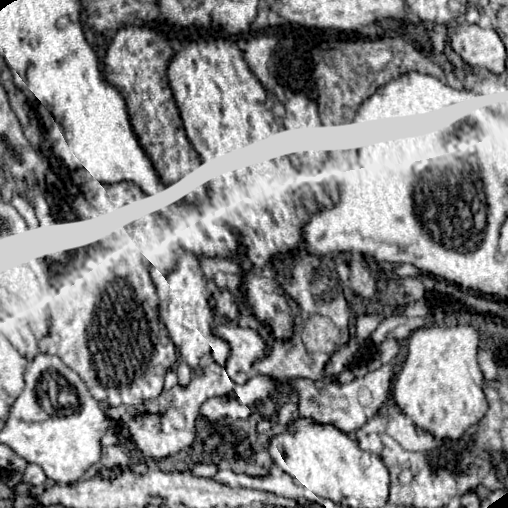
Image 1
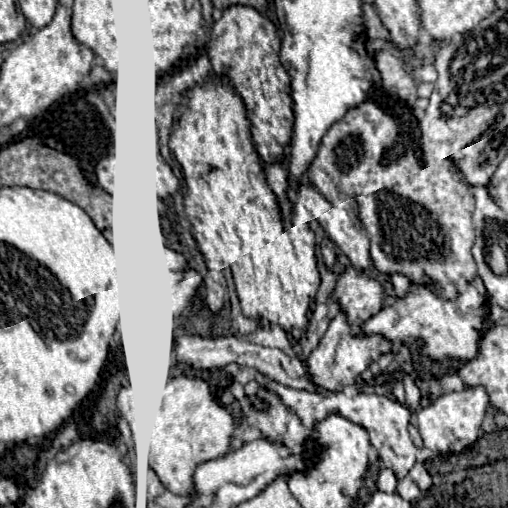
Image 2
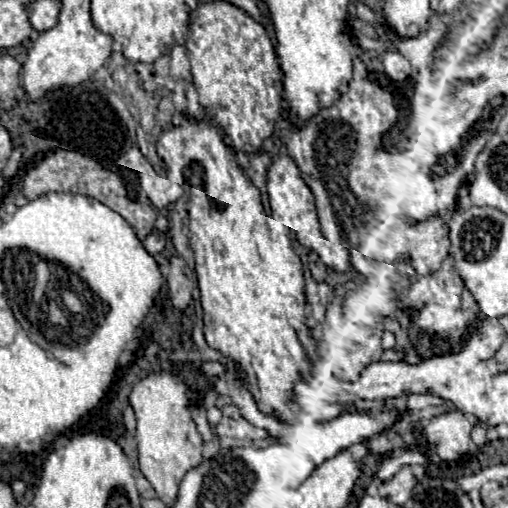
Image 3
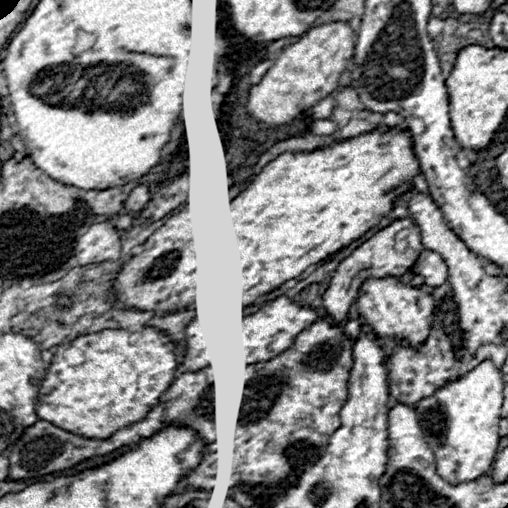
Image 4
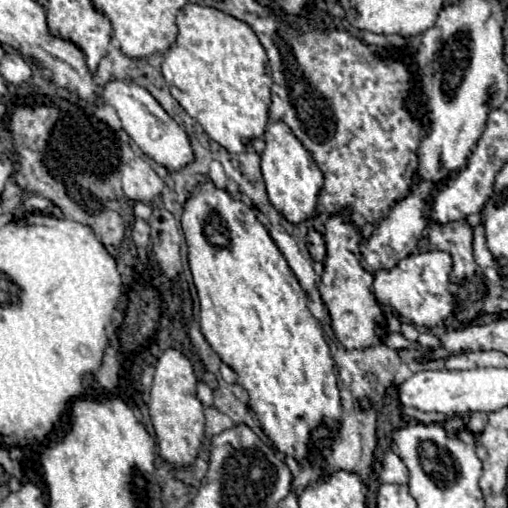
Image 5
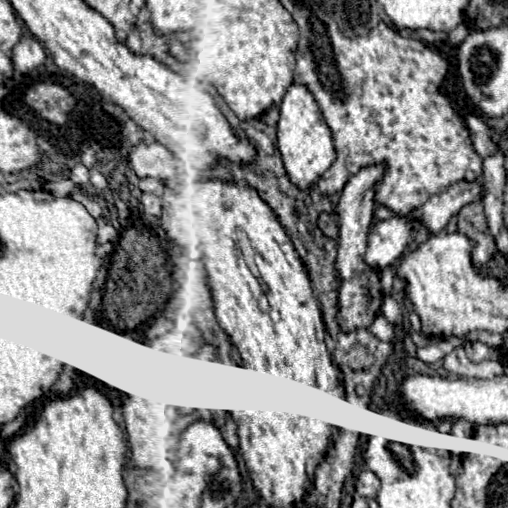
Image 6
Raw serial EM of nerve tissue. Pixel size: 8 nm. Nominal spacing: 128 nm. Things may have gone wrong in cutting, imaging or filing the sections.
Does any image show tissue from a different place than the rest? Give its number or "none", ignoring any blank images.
none

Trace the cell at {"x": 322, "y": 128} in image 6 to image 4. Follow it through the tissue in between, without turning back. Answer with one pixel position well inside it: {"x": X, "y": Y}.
{"x": 268, "y": 332}

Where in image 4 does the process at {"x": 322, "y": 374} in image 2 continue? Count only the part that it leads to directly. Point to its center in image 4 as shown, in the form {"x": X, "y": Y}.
{"x": 378, "y": 257}

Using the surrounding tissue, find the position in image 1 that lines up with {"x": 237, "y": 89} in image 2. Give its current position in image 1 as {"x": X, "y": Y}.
{"x": 179, "y": 96}

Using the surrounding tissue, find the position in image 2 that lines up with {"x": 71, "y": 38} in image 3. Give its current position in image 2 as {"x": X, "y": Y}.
{"x": 57, "y": 43}

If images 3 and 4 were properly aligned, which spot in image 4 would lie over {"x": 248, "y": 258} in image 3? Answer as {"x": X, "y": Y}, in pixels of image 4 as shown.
{"x": 257, "y": 250}

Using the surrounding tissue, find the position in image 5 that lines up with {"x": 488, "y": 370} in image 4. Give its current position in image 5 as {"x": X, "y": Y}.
{"x": 506, "y": 289}

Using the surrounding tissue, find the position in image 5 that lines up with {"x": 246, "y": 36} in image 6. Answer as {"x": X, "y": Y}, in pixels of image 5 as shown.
{"x": 217, "y": 65}

